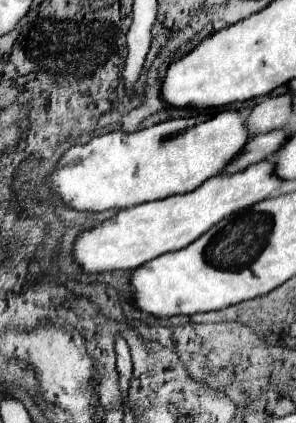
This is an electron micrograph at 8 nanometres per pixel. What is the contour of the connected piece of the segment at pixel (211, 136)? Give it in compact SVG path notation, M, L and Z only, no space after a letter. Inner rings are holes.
M223 110L205 122L199 122L199 118L179 118L133 134L109 132L91 138L85 146L69 148L47 182L75 210L131 208L195 190L211 176L221 174L247 140L247 124L237 110Z

